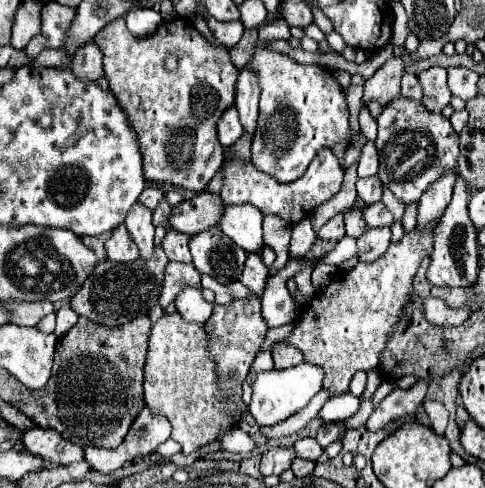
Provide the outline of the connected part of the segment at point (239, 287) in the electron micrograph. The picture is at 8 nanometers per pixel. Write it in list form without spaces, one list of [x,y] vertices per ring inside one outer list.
[[[239,280],[231,282],[228,286],[228,291],[237,299],[247,298],[248,296],[254,296],[255,294],[246,286],[244,286]]]

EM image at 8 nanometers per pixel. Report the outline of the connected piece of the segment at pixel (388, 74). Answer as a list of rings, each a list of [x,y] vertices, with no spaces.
[[[392,58],[386,62],[366,84],[364,84],[364,106],[368,106],[372,100],[380,102],[382,106],[388,106],[400,96],[400,84],[402,76],[406,74],[406,60],[404,58]]]

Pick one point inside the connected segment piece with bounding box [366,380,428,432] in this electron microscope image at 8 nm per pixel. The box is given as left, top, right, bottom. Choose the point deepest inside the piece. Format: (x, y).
(399, 403)

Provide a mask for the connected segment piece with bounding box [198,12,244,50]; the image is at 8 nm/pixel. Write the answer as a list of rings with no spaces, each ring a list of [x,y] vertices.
[[[198,12],[198,14],[202,14],[202,16],[208,20],[208,28],[212,30],[216,42],[218,42],[222,48],[230,50],[230,48],[236,46],[238,40],[242,38],[244,26],[242,26],[240,20],[236,20],[236,22],[218,22],[218,20],[210,20],[210,16],[206,16],[206,12]]]

